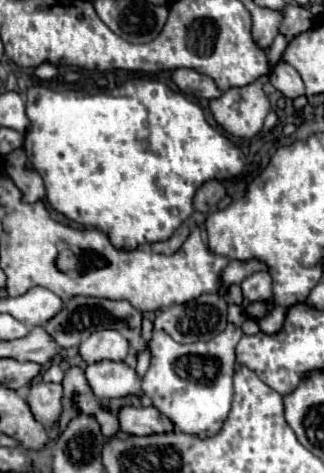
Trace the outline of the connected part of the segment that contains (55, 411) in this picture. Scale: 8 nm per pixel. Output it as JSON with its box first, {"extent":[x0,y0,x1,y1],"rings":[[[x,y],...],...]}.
{"extent":[27,381,61,427],"rings":[[[33,381],[27,393],[27,405],[35,419],[45,427],[51,427],[59,421],[61,415],[61,385],[59,383],[43,383]]]}

